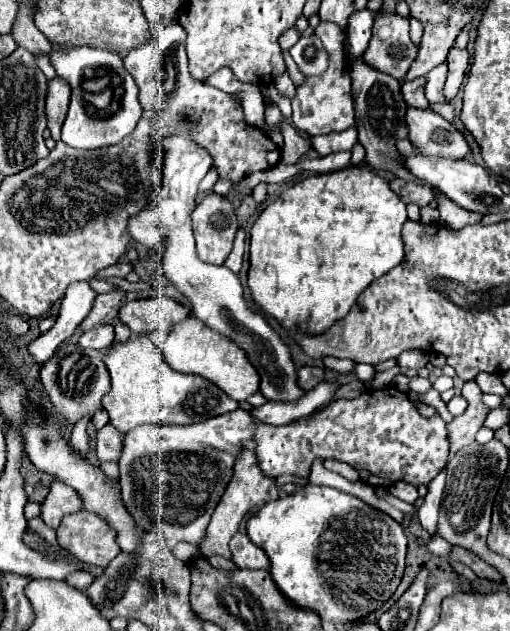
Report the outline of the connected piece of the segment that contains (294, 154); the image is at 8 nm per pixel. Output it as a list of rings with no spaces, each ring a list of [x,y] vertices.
[[[286,120],[280,122],[280,132],[284,136],[284,146],[282,146],[280,162],[282,164],[296,164],[298,158],[310,150],[310,140],[300,138],[296,134],[296,130],[290,124],[286,124]]]

